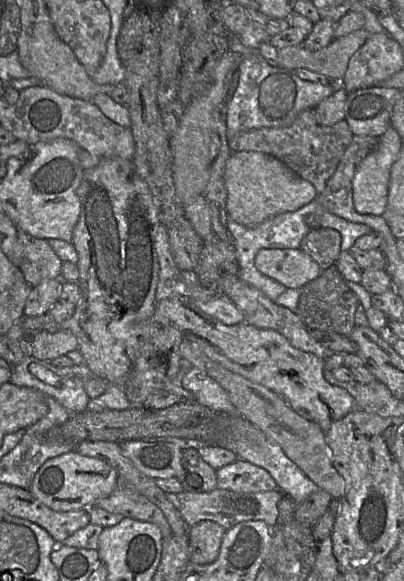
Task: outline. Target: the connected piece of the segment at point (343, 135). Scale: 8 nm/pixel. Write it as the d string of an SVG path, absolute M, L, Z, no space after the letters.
M311 108L302 111L288 127L243 131L228 140L228 145L232 152L256 151L277 158L301 178L312 183L320 194L335 173L353 137L345 119L333 126L323 126L317 121L315 108Z

